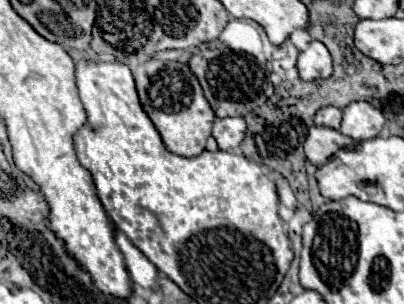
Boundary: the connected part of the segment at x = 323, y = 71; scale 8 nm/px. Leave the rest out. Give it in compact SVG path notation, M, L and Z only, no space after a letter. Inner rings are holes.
M313 40L305 52L299 54L297 60L297 70L301 80L311 82L311 80L325 80L333 74L333 62L331 54L325 44Z

